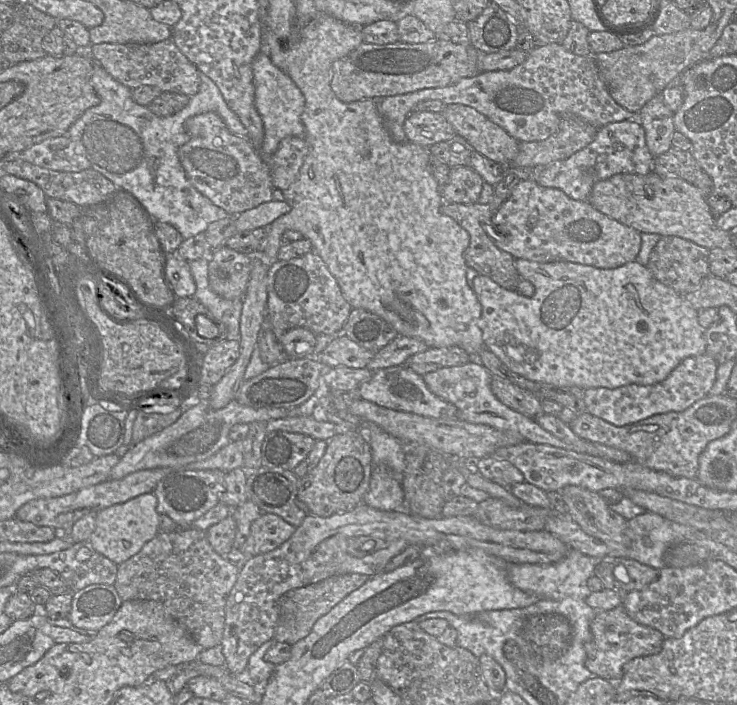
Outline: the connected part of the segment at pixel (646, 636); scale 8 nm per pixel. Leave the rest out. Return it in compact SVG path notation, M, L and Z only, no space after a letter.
M623 604L608 611L597 611L590 624L591 639L585 644L586 668L593 676L617 682L623 675L624 665L630 660L657 654L661 651L664 635L649 626L635 622L627 614Z

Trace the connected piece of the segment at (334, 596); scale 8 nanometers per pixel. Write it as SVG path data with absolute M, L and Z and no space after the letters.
M364 574L335 575L320 582L286 592L278 601L279 622L276 627L274 641L293 645L305 638L320 617L327 614L335 605L362 586L369 578L370 576Z

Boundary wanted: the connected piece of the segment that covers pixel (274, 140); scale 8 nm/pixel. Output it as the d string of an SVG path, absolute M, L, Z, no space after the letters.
M264 52L257 54L252 64L252 70L255 107L264 126L264 140L257 151L262 157L270 157L284 138L304 137L305 127L301 121L301 115L305 108L305 97L292 79L273 65Z

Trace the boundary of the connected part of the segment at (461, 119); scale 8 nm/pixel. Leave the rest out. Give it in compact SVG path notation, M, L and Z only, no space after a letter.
M449 104L441 113L456 134L493 161L506 166L518 154L520 141L476 109L463 104Z

